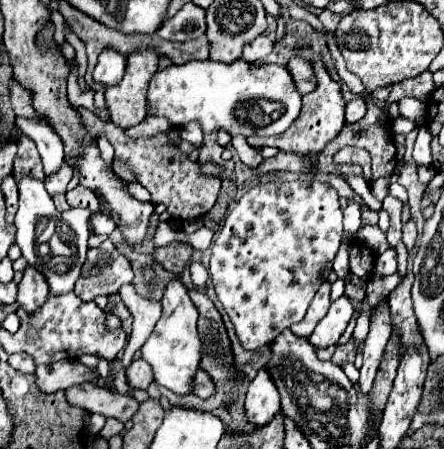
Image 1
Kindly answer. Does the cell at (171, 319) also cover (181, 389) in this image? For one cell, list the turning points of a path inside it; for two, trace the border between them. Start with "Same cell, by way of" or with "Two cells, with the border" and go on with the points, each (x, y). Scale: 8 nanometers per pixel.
Same cell, by way of (169, 372)

